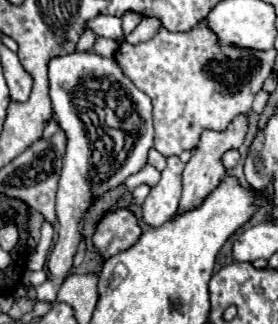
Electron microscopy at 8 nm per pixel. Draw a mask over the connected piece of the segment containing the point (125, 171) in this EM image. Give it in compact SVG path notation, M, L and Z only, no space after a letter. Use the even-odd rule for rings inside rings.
M92 51L74 53L68 57L56 57L48 63L48 77L50 77L52 109L54 109L54 115L56 115L60 127L64 129L64 133L68 137L68 149L64 155L64 167L62 167L62 177L60 177L60 185L58 185L58 195L56 195L56 215L58 215L58 225L60 225L60 231L58 231L60 239L48 257L48 271L52 273L52 279L44 281L40 287L36 287L38 301L54 301L62 281L66 279L68 271L72 269L72 259L74 259L74 255L78 251L78 243L80 243L78 231L82 225L82 215L88 209L92 197L102 195L104 191L126 181L128 175L138 173L146 165L148 149L152 149L152 145L154 145L150 97L144 91L140 91L124 75L124 71L120 69L120 65L114 57L102 57ZM80 101L94 101L94 103L104 101L104 105L108 105L116 111L124 113L124 109L128 107L136 113L134 117L136 117L138 135L134 135L134 131L124 127L126 135L132 135L132 139L130 139L132 141L132 159L92 159L94 149L86 135L86 127L76 111L76 107L82 105Z

